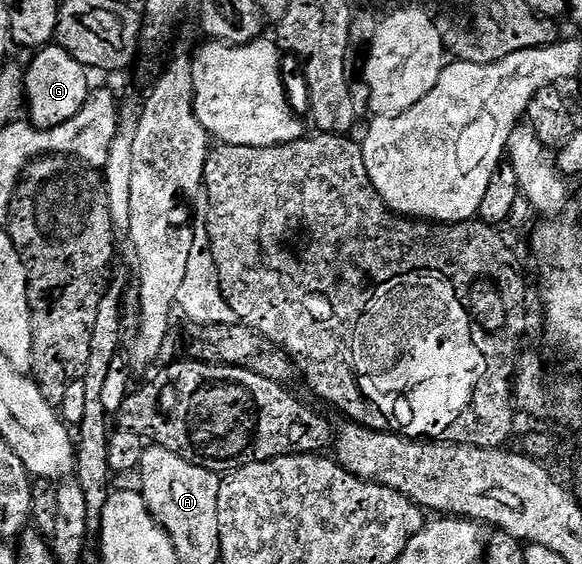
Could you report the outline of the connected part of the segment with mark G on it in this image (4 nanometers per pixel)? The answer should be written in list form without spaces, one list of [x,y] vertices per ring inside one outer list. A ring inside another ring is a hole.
[[[56,43],[44,46],[34,57],[37,58],[25,69],[24,104],[27,113],[29,109],[27,117],[39,129],[53,129],[66,123],[83,108],[91,92],[90,74],[74,54],[68,53]]]

